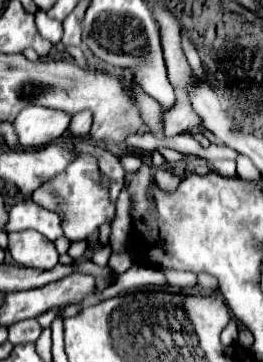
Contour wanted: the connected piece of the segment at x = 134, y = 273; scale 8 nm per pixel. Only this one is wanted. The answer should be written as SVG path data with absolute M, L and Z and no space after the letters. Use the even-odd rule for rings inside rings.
M135 262L127 272L123 272L113 286L95 294L98 301L102 302L117 295L130 293L132 291L148 288L160 288L167 285L167 280L159 270L143 266Z

